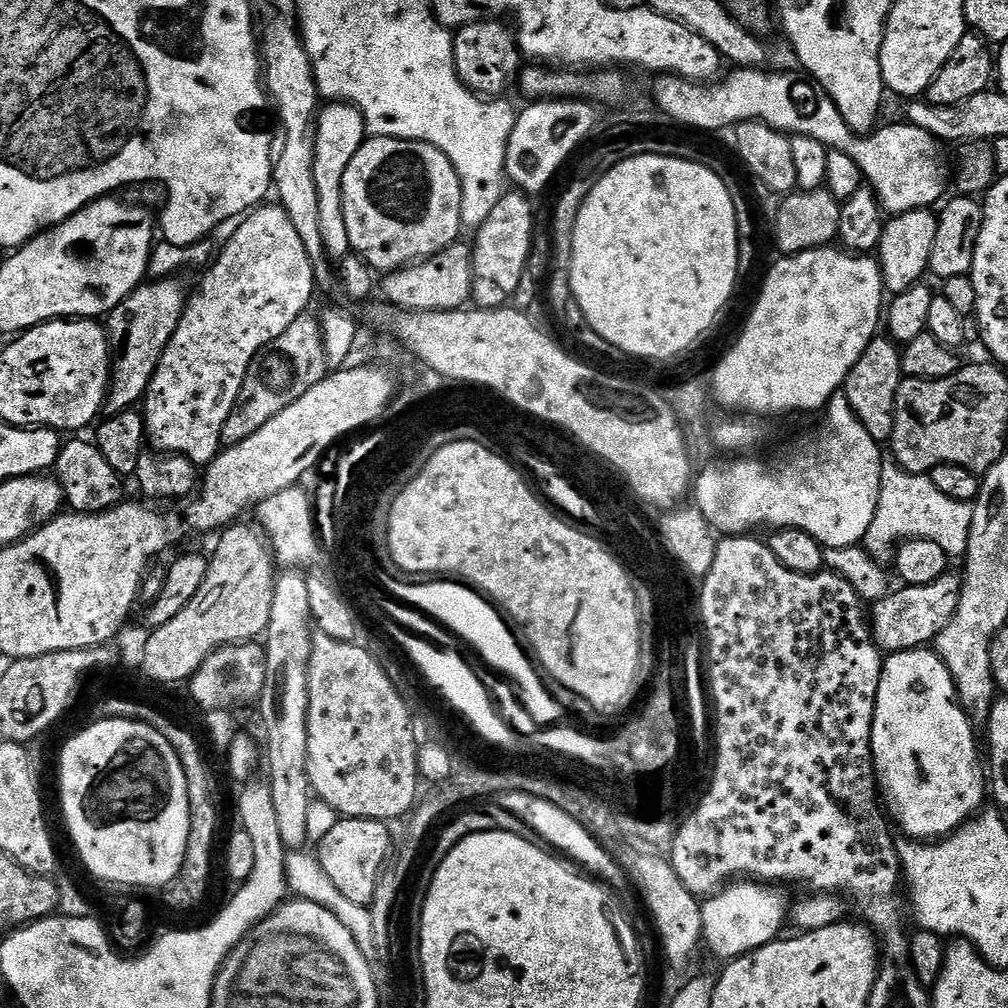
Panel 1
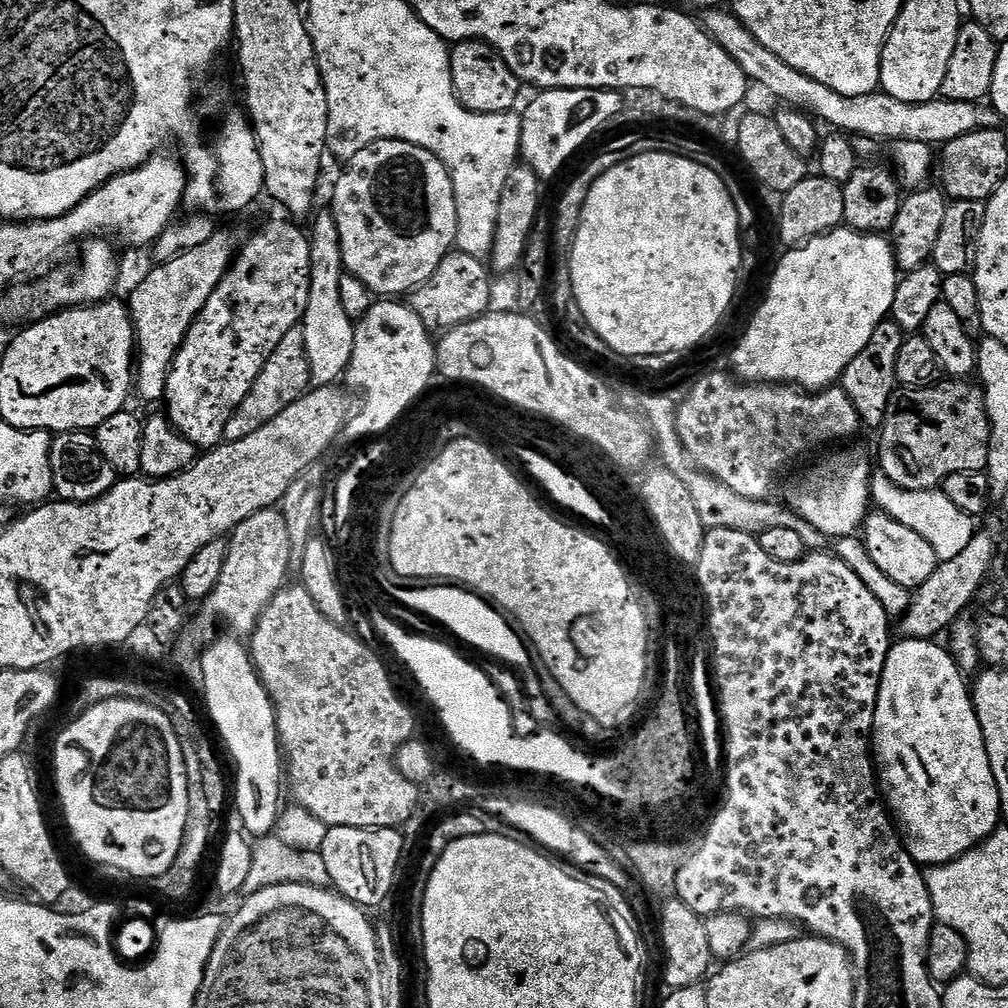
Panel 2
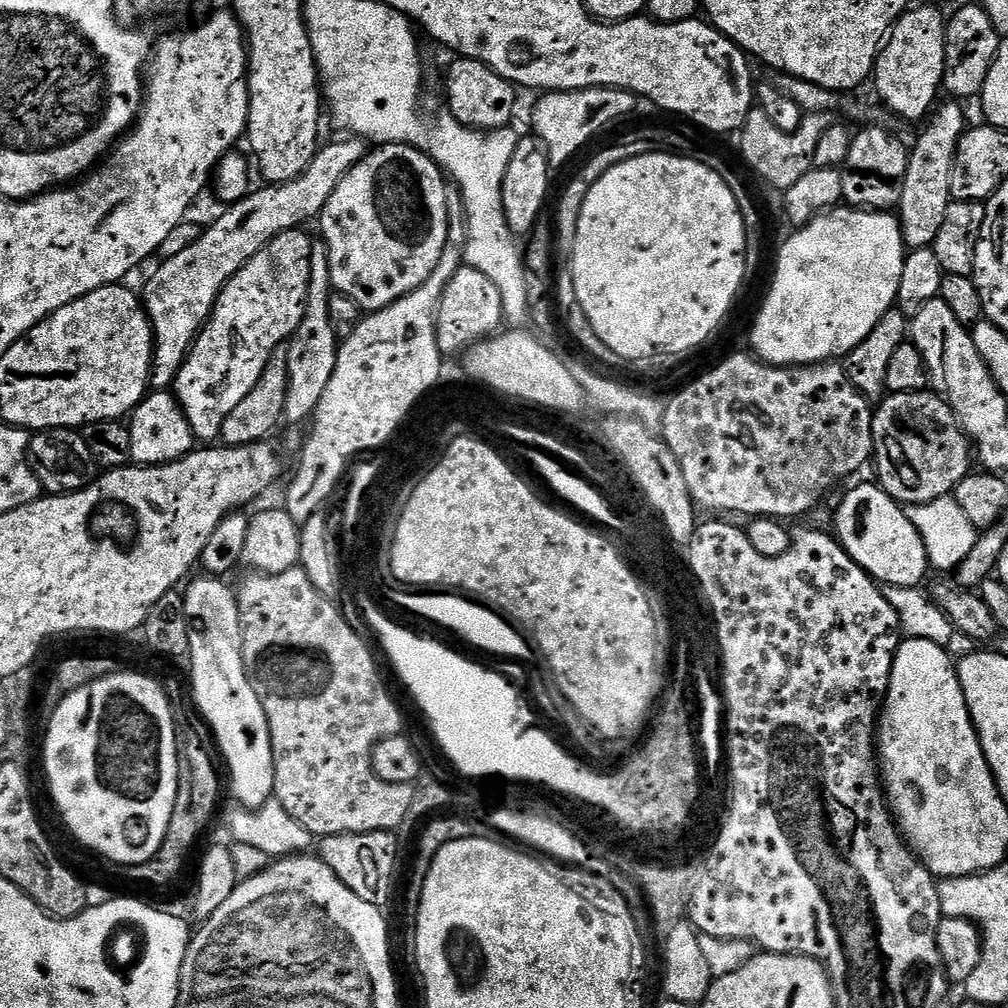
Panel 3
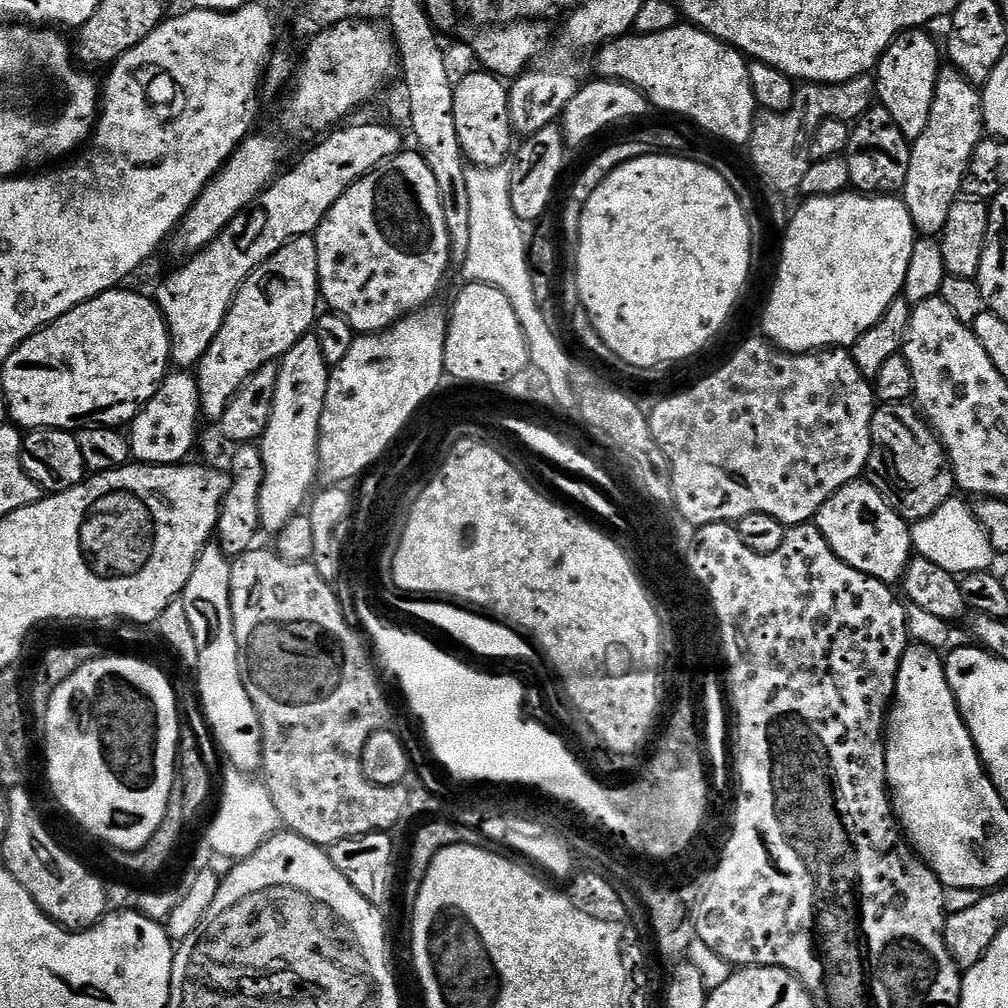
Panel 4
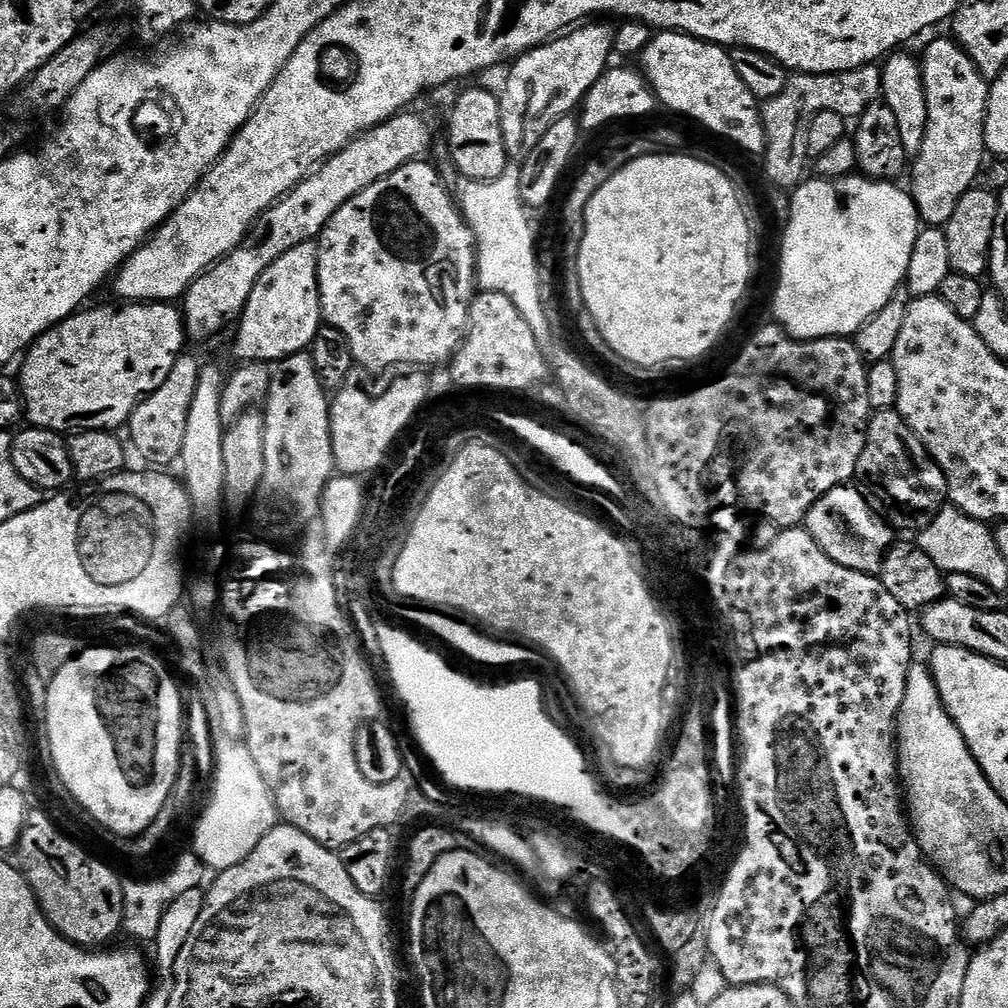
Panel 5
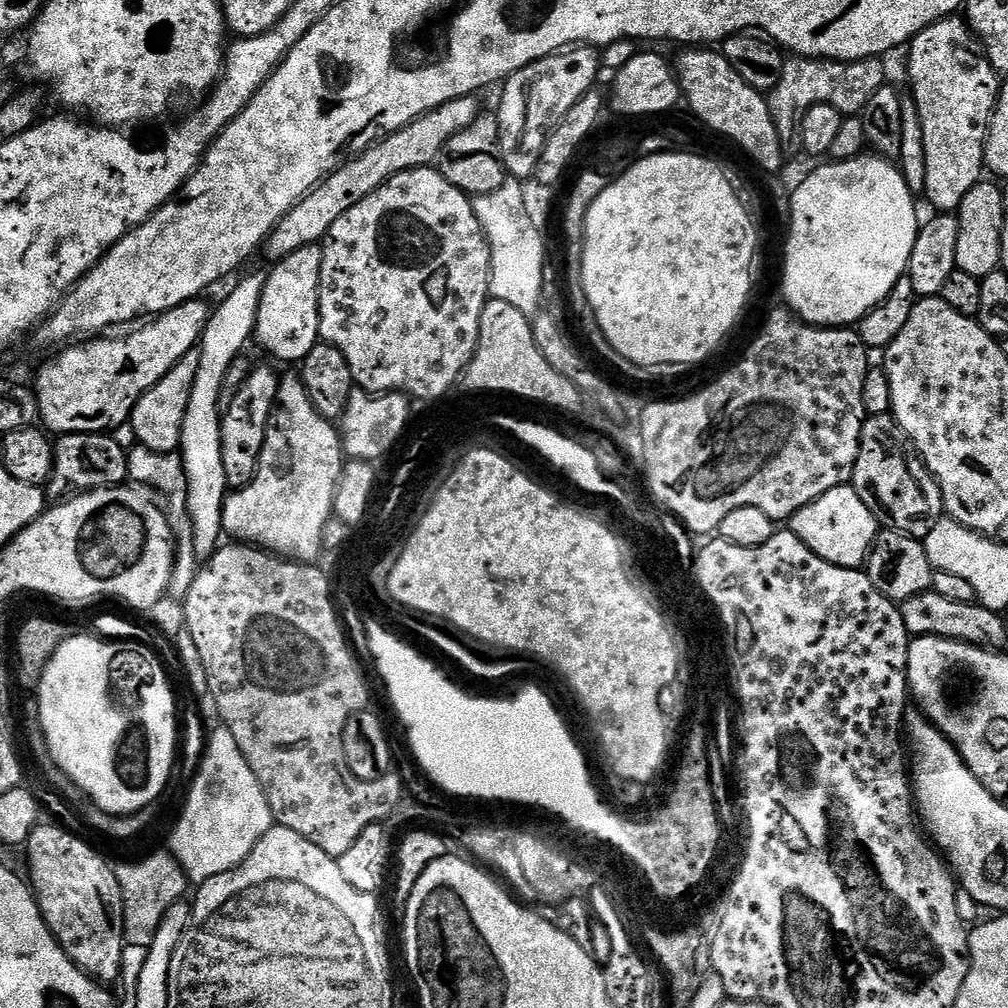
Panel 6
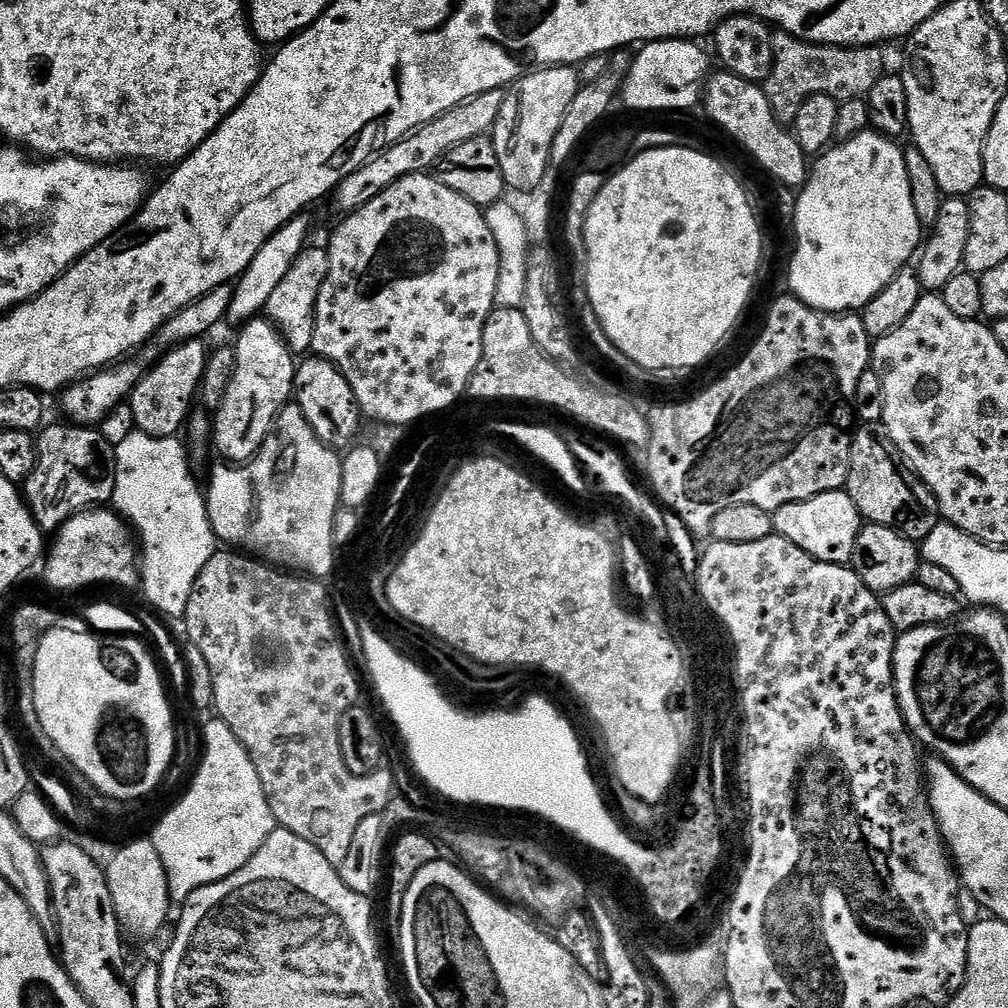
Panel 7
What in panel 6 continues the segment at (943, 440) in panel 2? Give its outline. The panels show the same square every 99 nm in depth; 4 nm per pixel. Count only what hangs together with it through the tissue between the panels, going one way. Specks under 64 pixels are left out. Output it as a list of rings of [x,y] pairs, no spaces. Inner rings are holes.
[[[891,415],[865,419],[850,487],[862,502],[866,502],[885,529],[902,532],[906,536],[928,536],[936,521],[945,515],[938,482]]]

